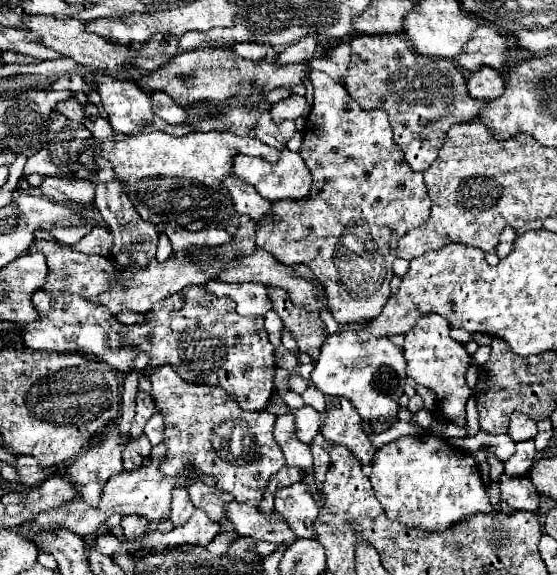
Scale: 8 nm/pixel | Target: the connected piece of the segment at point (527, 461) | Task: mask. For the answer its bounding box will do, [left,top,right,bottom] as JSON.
[505,441,535,477]

